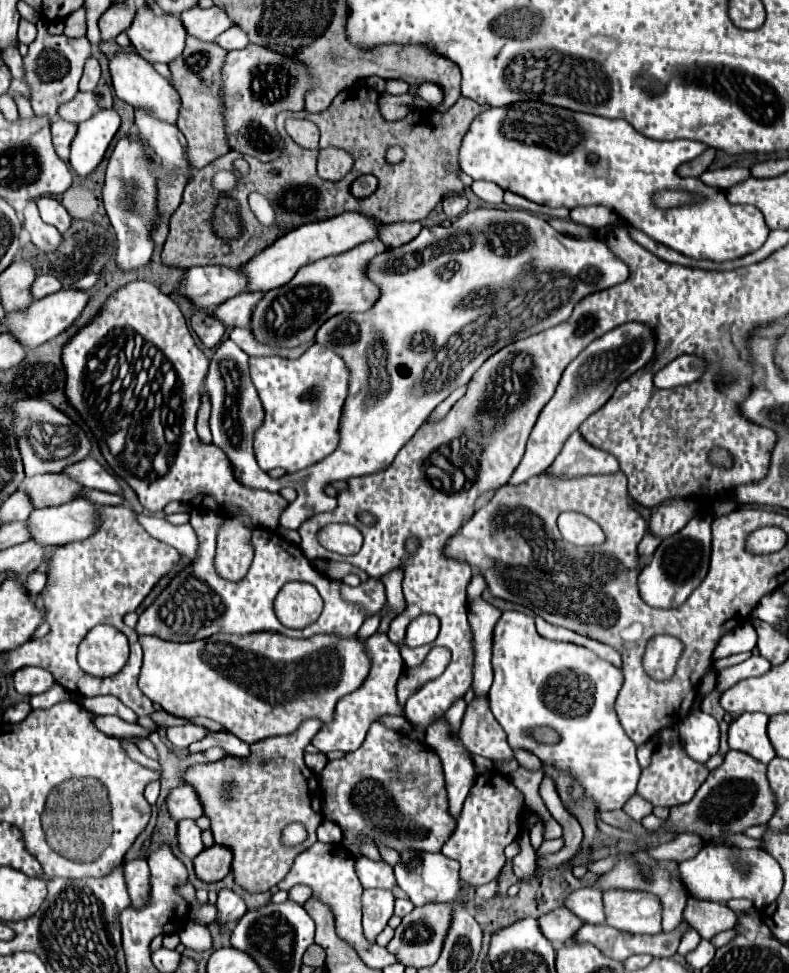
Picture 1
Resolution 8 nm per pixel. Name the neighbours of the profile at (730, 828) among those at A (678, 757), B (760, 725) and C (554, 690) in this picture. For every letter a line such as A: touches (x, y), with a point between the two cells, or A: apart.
A: touches (693, 795)
B: touches (749, 755)
C: touches (611, 810)

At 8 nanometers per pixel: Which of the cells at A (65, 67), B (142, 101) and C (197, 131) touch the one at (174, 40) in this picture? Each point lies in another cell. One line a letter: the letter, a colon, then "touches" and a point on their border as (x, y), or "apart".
A: apart
B: touches (142, 57)
C: touches (180, 52)

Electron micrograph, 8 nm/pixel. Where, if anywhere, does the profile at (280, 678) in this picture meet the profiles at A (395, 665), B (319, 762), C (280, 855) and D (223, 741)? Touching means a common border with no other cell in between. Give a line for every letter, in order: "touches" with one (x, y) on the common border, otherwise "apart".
A: touches (356, 688)
B: apart
C: touches (289, 733)
D: touches (237, 737)

